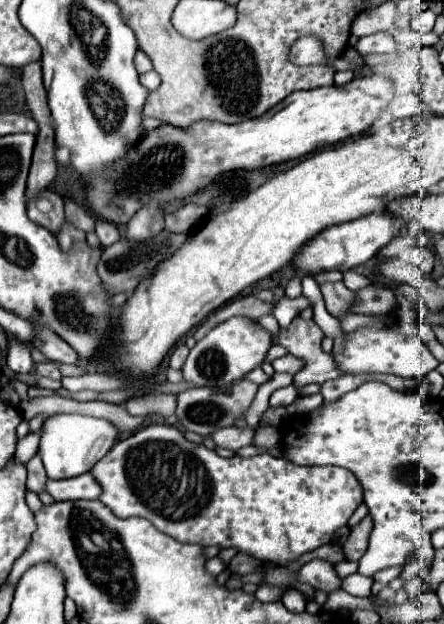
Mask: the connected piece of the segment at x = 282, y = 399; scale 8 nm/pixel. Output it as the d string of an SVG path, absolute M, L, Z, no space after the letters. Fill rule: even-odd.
M288 385L288 387L276 389L276 391L270 395L270 405L272 405L272 407L288 407L288 405L292 405L296 399L298 399L296 387L294 387L294 385Z

